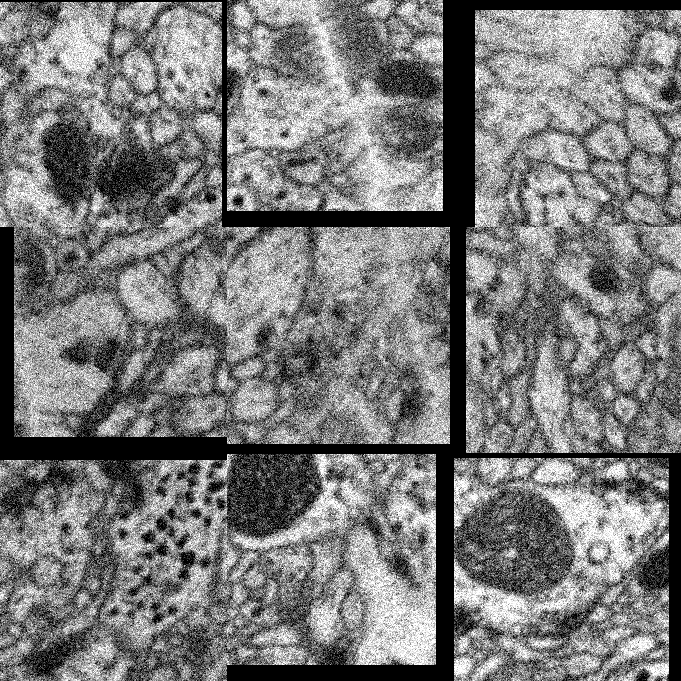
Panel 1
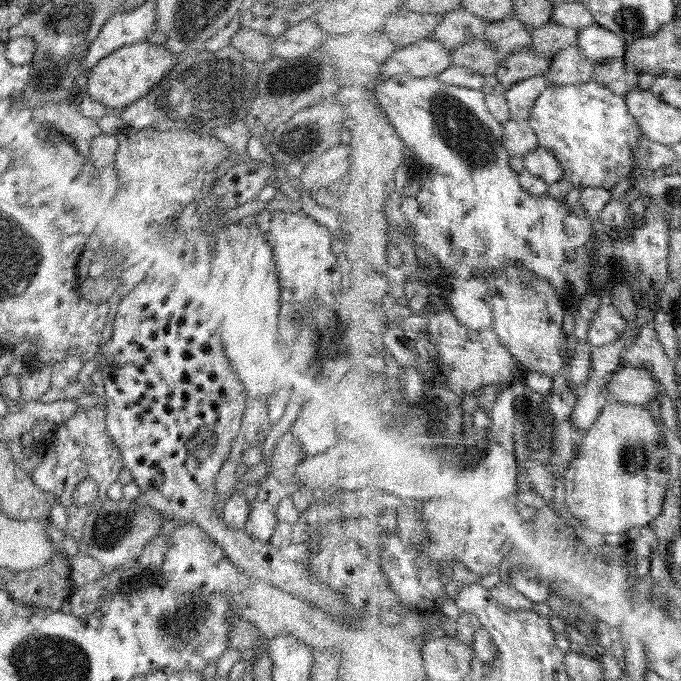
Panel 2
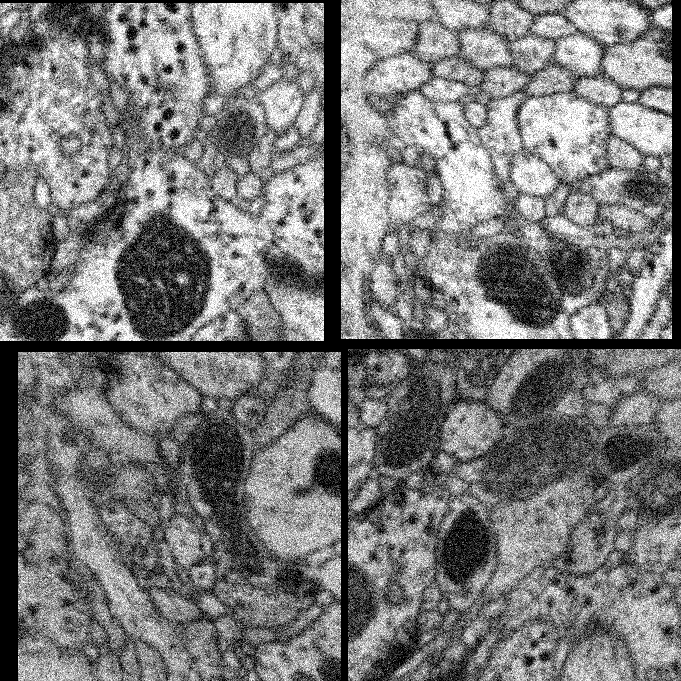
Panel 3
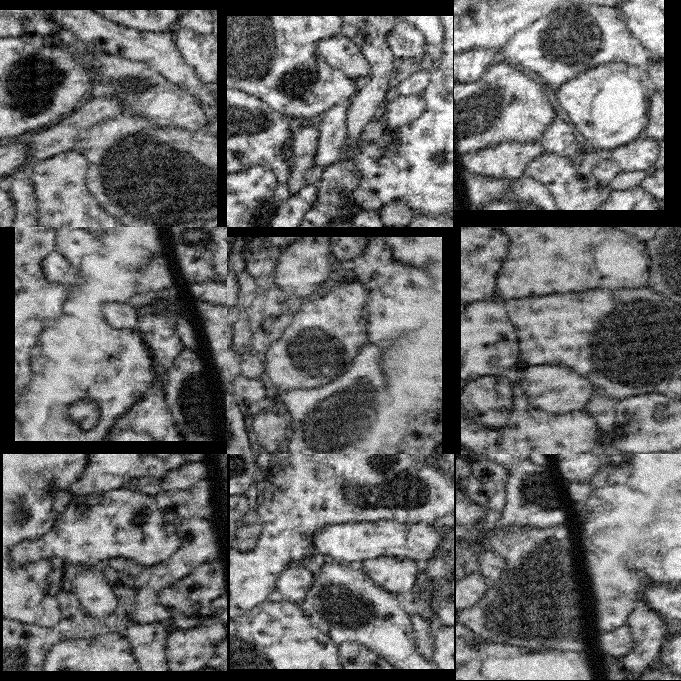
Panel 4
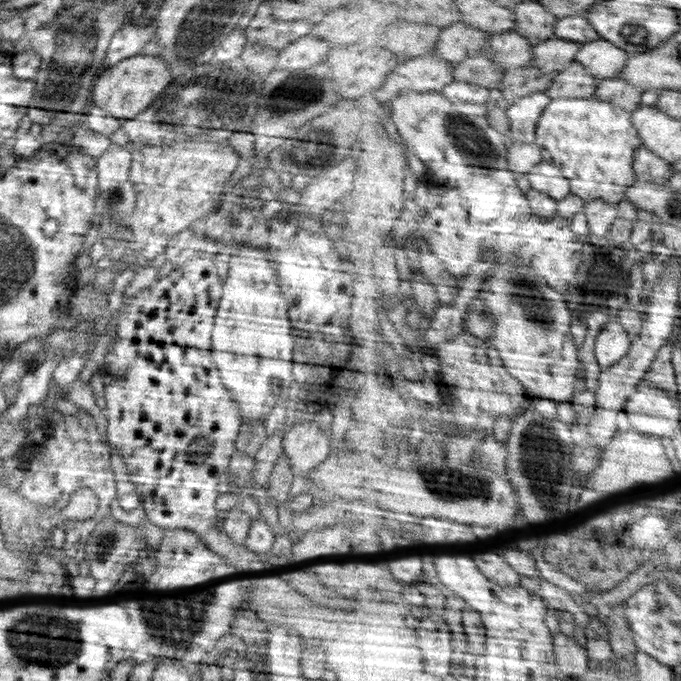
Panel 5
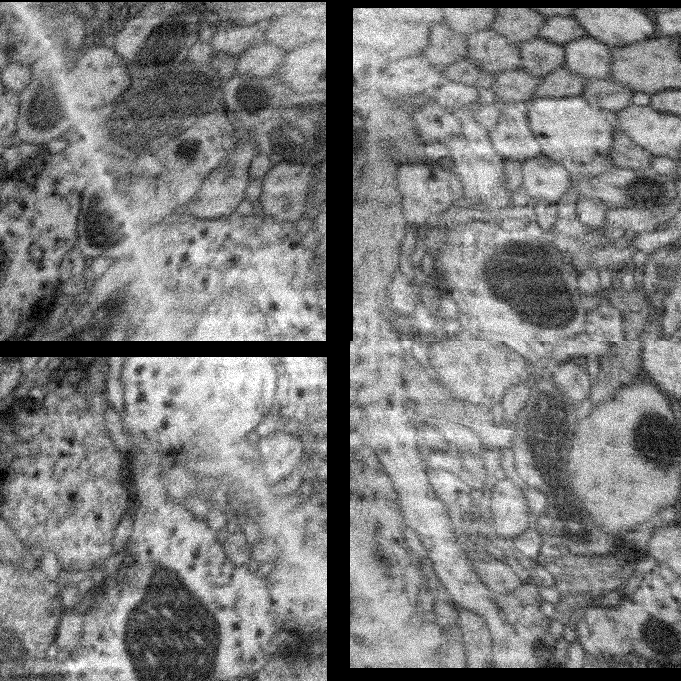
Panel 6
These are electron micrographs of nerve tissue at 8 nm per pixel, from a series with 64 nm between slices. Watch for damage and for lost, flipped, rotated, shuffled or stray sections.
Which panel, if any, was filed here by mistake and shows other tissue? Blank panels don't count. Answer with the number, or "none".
4

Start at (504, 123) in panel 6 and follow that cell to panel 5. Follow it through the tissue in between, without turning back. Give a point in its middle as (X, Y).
(526, 113)

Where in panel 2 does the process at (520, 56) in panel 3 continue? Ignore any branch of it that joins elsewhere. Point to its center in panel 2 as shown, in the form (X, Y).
(549, 42)

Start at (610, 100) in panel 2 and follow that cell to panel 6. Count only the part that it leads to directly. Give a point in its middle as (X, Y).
(574, 131)

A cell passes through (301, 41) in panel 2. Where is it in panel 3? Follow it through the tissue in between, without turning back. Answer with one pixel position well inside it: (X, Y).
(641, 409)

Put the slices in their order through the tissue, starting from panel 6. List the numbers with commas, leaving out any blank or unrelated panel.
6, 3, 1, 5, 2

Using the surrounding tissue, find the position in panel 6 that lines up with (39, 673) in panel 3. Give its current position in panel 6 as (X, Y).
(376, 657)

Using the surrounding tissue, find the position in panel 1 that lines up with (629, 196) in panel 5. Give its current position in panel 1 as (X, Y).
(203, 125)

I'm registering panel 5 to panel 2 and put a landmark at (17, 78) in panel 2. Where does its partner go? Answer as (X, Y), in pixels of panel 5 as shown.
(26, 89)

